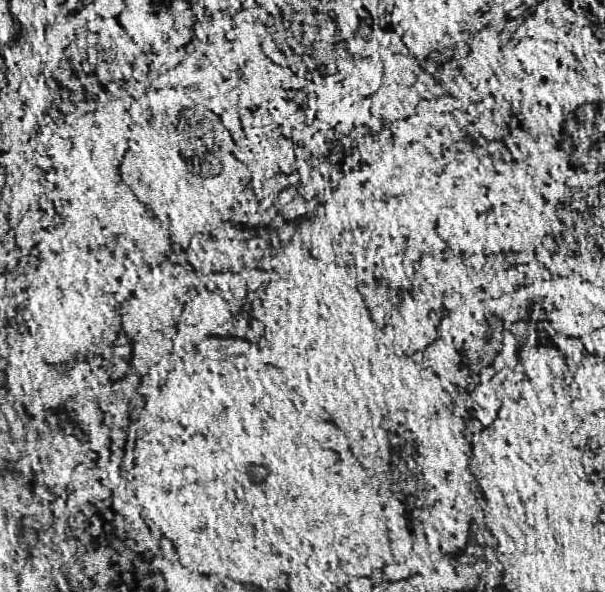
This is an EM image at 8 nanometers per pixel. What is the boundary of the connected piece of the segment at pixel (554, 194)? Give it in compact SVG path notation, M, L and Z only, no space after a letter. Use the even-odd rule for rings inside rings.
M549 181L549 183L543 187L543 197L545 197L549 203L557 203L557 201L561 201L565 195L567 195L567 187L565 187L563 183Z

